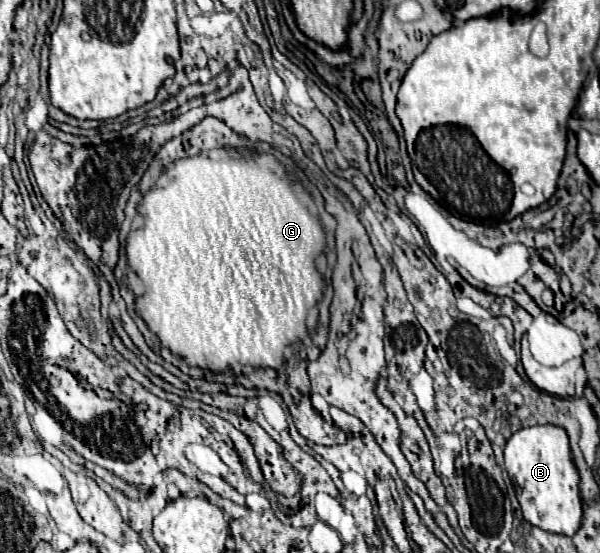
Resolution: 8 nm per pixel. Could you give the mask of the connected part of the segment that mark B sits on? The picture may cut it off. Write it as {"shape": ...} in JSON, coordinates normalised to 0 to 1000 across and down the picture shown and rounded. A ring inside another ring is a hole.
{"shape":[[[902,767],[862,778],[842,807],[842,850],[855,872],[875,940],[922,966],[955,969],[972,937],[965,854],[952,825],[948,788],[935,770]]]}

